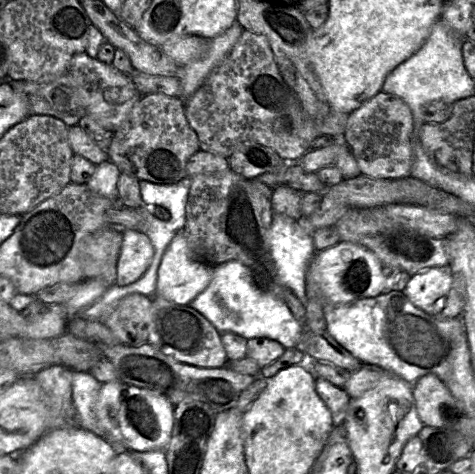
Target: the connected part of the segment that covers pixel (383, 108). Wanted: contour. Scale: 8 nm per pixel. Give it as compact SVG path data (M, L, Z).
M381 91L349 115L343 141L354 155L361 174L374 179L397 179L411 176L413 134L413 115L407 103Z

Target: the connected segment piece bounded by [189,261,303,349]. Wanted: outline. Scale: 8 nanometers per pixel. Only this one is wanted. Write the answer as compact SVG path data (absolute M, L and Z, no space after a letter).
M227 261L212 267L209 285L190 302L190 307L203 315L219 333L232 332L246 340L264 337L279 342L285 349L297 348L303 334L302 325L293 322L289 309L282 301L253 287L247 266L237 261Z

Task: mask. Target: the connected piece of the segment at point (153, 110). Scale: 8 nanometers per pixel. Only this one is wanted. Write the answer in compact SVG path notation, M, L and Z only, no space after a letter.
M146 94L141 96L127 120L113 133L106 151L120 172L139 180L174 184L189 177L186 165L198 150L198 137L186 118L184 100L164 94Z

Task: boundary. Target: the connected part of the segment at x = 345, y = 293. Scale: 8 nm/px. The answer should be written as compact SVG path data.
M340 241L338 244L314 255L308 267L308 279L316 284L320 299L323 302L330 305L346 305L383 293L382 266L382 263L370 250L357 244Z

